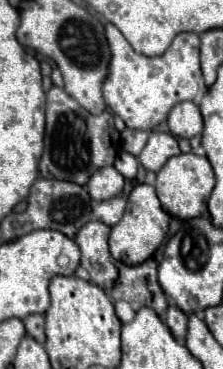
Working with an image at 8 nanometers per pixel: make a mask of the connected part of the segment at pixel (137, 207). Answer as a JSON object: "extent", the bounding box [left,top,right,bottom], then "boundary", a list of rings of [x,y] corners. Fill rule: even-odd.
{"extent":[109,185,169,265],"boundary":[[[137,185],[127,201],[127,215],[111,227],[109,235],[109,251],[115,261],[123,261],[127,265],[139,265],[139,261],[147,261],[161,245],[169,229],[169,215],[161,209],[161,203],[151,185]]]}

